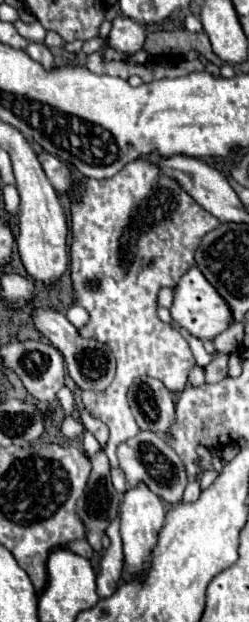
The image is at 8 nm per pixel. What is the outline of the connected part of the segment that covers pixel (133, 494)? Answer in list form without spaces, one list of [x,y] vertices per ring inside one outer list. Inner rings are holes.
[[[139,482],[137,486],[129,488],[123,494],[121,502],[121,538],[123,538],[123,554],[125,554],[125,566],[131,574],[139,574],[145,570],[149,554],[157,542],[157,534],[165,524],[165,506],[157,494],[149,490],[145,482]]]

